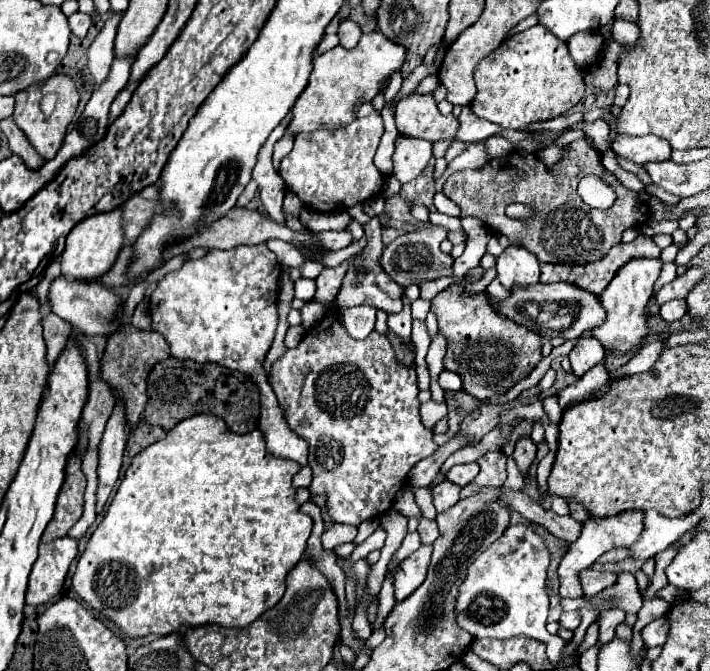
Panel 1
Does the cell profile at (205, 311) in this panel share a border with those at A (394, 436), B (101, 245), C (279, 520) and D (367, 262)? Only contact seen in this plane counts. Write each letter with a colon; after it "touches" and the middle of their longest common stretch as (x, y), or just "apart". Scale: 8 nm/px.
A: touches (286, 419)
B: apart
C: touches (274, 454)
D: apart

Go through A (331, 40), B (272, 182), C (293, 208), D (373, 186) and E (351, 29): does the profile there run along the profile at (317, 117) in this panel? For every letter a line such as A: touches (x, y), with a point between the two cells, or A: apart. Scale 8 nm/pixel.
A: touches (326, 51)
B: touches (287, 122)
C: apart
D: touches (353, 114)
E: touches (353, 46)

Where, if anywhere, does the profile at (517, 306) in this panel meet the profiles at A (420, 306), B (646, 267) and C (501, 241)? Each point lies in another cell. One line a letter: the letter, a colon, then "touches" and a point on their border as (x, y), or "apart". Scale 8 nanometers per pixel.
A: apart
B: touches (605, 315)
C: apart

